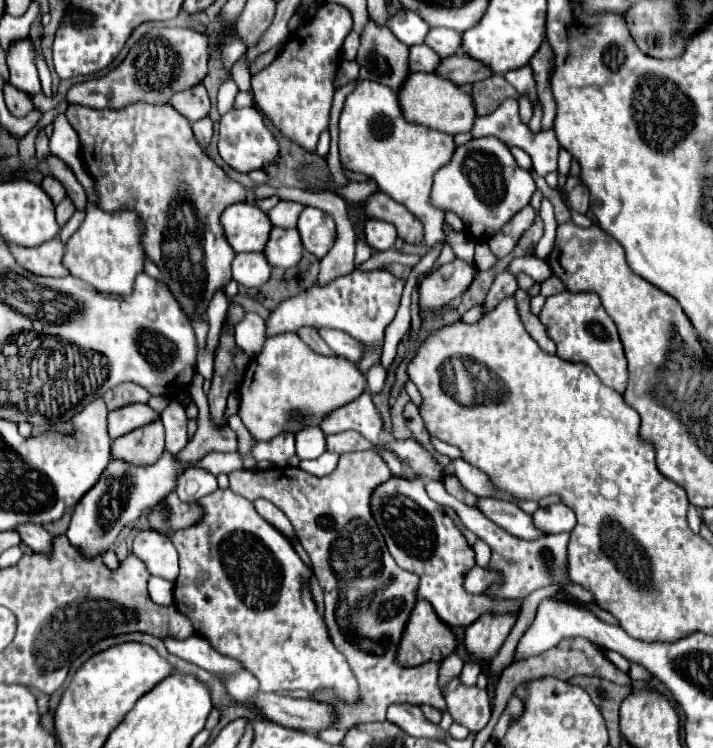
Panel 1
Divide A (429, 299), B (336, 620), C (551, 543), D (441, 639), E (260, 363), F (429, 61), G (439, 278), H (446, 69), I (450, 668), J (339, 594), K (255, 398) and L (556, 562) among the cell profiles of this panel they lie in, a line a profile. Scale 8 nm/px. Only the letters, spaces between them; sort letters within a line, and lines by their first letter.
A G
B J
C L
D
E K
F
H
I

